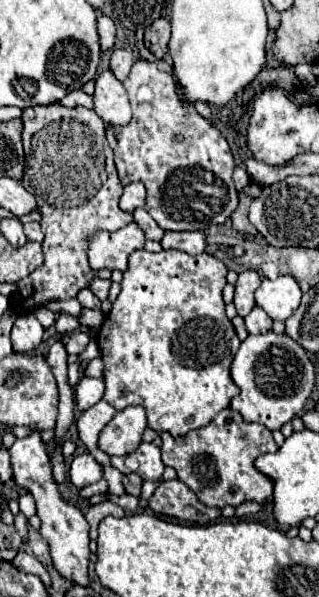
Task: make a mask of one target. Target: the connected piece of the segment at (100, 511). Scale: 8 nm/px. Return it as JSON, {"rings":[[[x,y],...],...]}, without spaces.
{"rings":[[[103,501],[103,503],[93,505],[93,507],[85,513],[85,517],[87,517],[89,525],[91,525],[91,533],[89,533],[89,535],[91,535],[91,539],[97,539],[97,525],[99,525],[107,515],[123,517],[123,515],[125,515],[125,511],[123,511],[119,505],[111,503],[111,501]]]}

